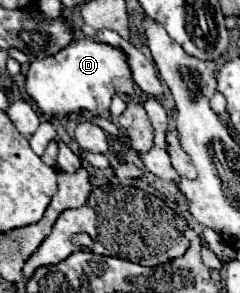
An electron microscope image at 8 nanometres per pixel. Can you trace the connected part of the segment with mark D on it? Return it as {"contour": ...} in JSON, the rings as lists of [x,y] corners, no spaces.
{"contour":[[[77,39],[59,53],[33,61],[27,71],[25,91],[35,101],[39,113],[47,119],[65,119],[71,113],[105,113],[115,93],[121,97],[135,95],[135,83],[127,65],[127,57],[111,45],[97,43],[93,39]]]}

